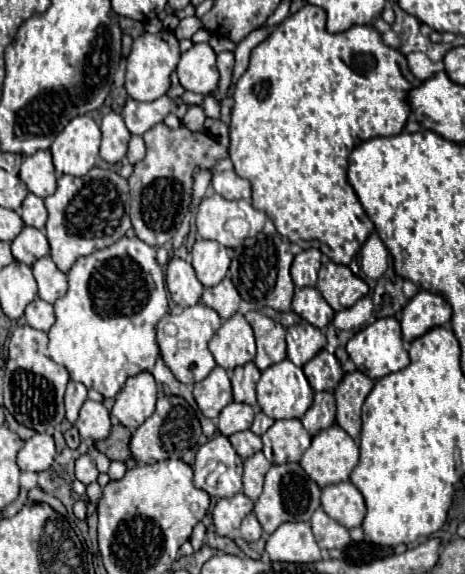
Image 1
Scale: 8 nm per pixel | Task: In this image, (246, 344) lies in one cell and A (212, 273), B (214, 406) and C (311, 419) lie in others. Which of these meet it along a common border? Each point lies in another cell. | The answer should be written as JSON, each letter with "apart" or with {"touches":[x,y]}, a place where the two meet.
{"A":"apart","B":{"touches":[223,368]},"C":"apart"}

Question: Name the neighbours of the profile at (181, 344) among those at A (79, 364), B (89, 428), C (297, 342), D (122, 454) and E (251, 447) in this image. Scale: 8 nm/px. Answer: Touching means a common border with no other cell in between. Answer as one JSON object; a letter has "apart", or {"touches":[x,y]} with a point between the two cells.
{"A":{"touches":[156,333]},"B":"apart","C":"apart","D":"apart","E":"apart"}

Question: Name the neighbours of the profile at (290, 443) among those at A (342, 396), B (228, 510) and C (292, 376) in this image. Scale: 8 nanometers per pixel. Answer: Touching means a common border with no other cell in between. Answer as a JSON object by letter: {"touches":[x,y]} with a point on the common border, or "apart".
{"A":"apart","B":"apart","C":{"touches":[287,418]}}

